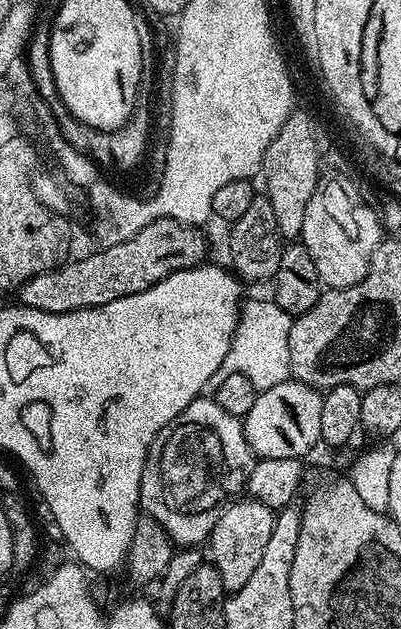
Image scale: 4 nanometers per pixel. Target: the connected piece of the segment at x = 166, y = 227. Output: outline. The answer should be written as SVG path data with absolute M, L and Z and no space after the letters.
M155 219L134 237L124 243L105 246L104 251L92 253L80 259L73 258L54 270L36 274L18 289L19 302L28 308L43 312L62 313L80 308L101 307L118 297L130 297L130 293L142 293L170 273L187 267L198 267L205 262L208 243L199 226L179 223L173 219Z

